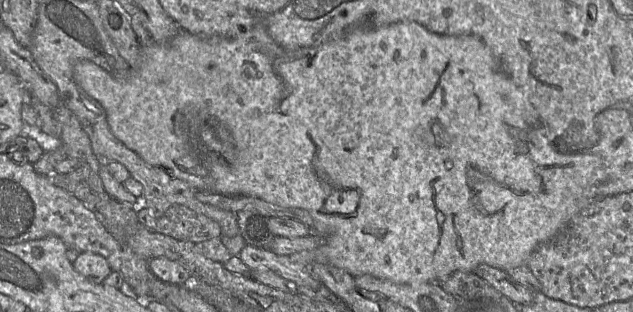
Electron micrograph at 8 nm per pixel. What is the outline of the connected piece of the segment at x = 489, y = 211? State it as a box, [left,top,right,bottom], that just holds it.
[73,21,601,284]

